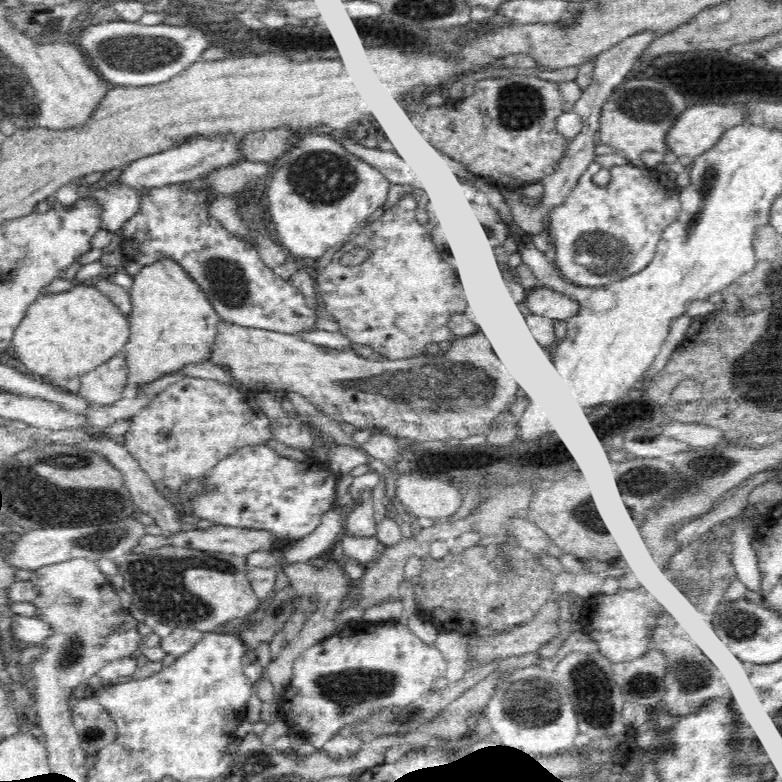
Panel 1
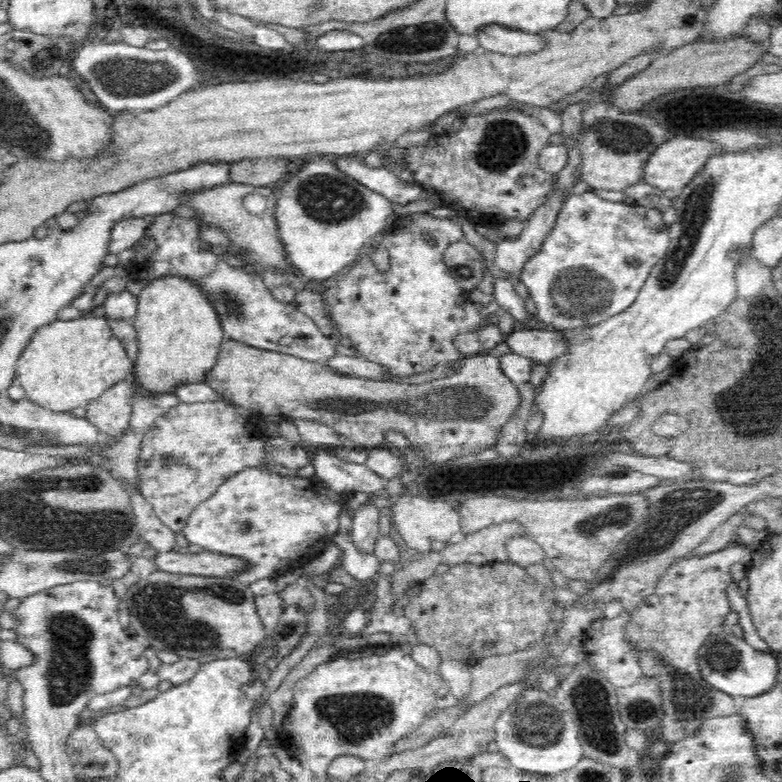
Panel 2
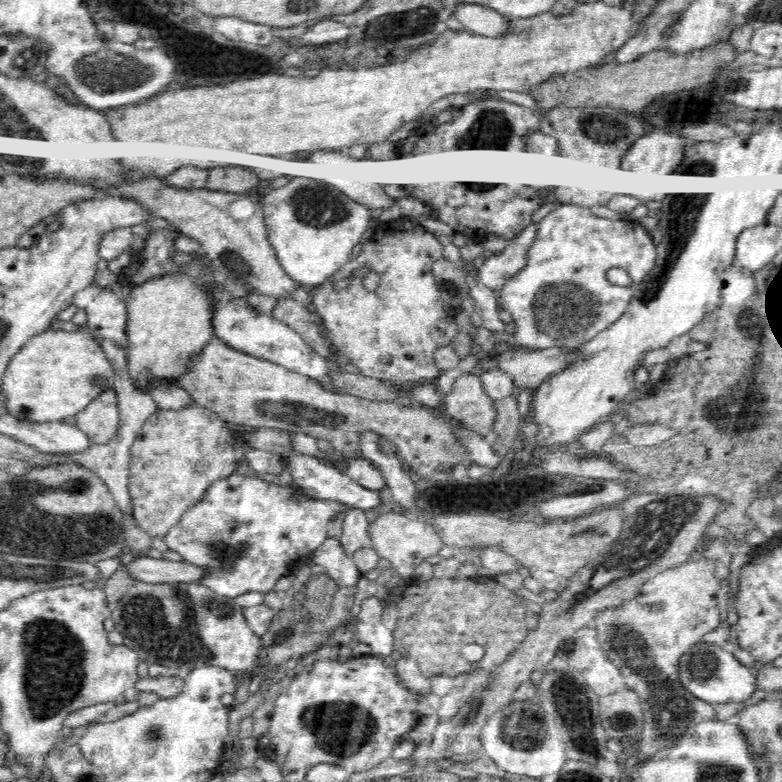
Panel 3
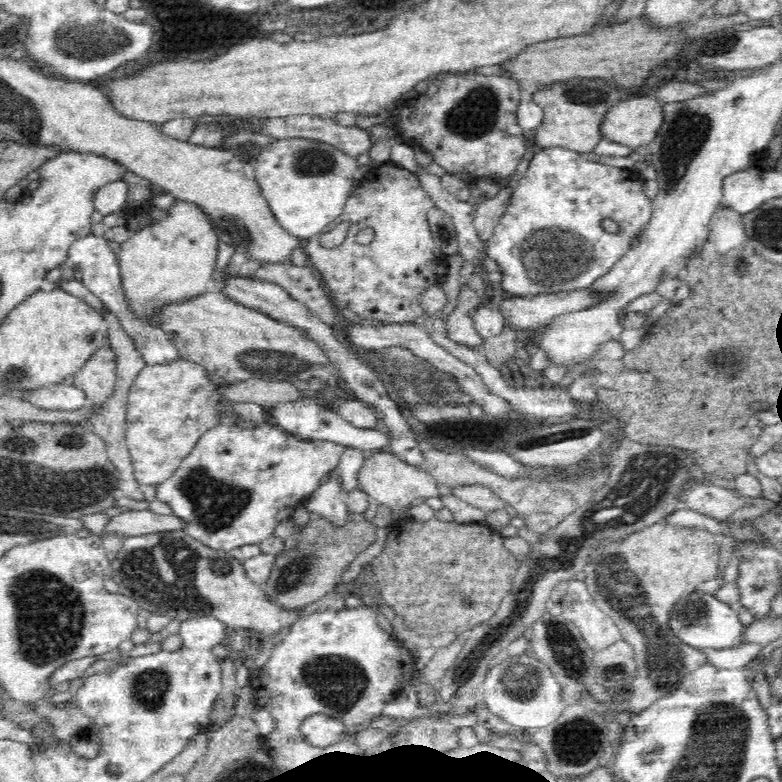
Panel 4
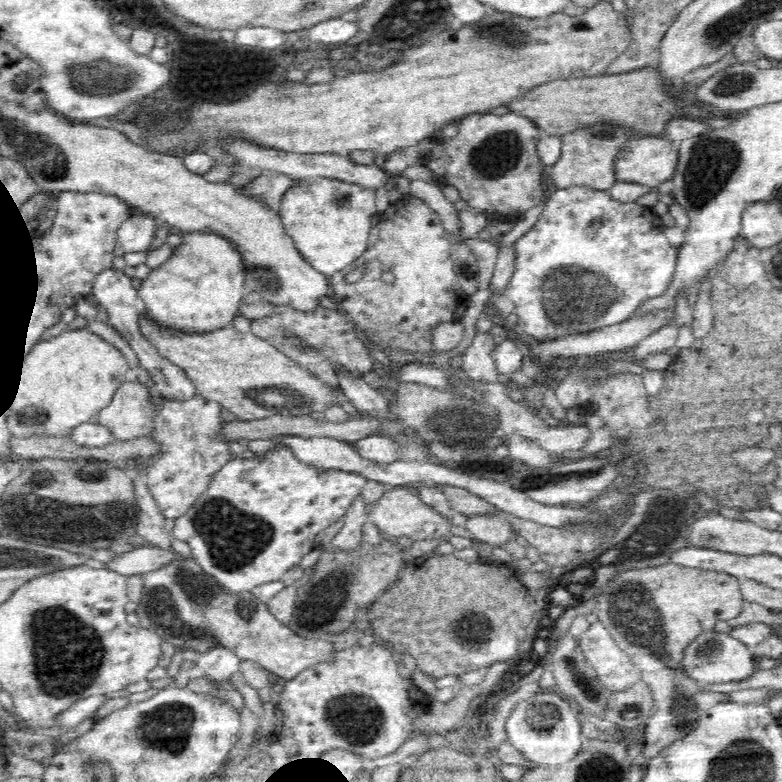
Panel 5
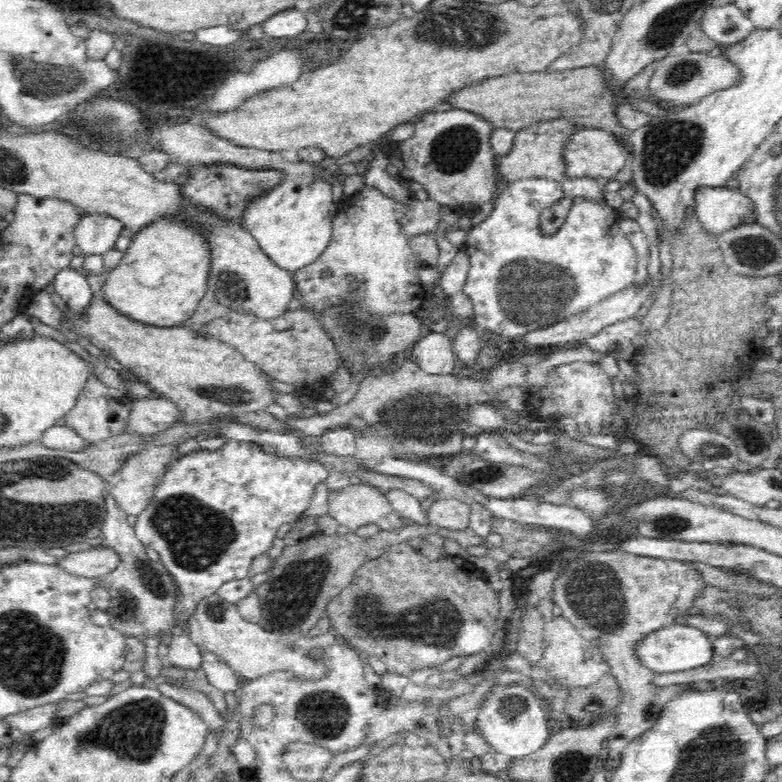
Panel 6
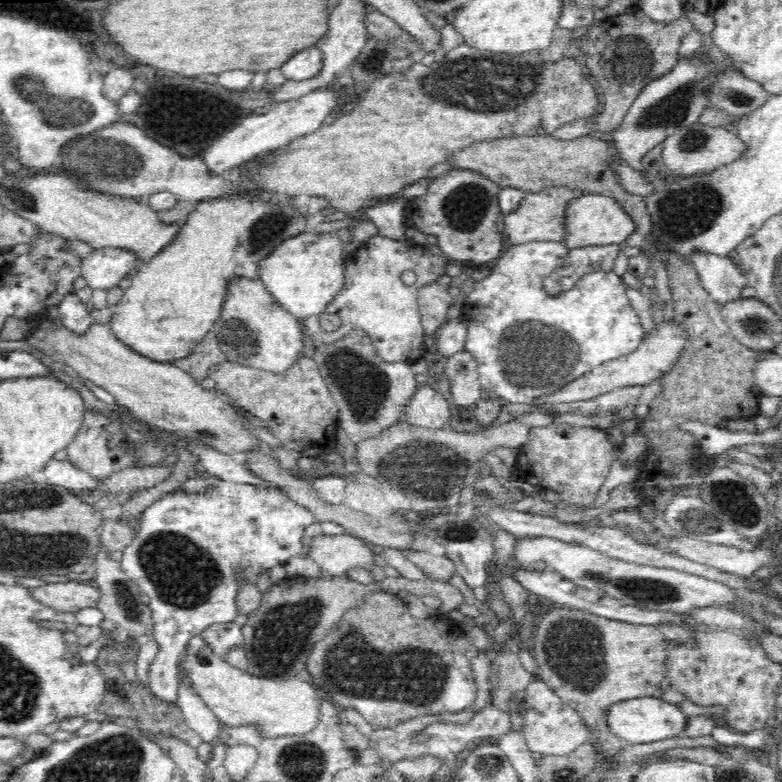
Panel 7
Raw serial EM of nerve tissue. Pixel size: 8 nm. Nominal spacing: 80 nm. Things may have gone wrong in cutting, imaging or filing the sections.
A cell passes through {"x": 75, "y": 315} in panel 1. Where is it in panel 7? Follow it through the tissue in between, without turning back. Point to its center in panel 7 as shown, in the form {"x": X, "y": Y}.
{"x": 11, "y": 431}

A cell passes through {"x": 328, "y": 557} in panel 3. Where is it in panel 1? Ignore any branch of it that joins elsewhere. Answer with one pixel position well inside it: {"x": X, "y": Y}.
{"x": 363, "y": 551}

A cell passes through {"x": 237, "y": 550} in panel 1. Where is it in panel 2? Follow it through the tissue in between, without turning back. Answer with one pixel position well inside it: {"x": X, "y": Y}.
{"x": 170, "y": 564}

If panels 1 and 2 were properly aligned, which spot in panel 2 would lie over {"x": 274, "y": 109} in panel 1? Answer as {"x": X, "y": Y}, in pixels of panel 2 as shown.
{"x": 276, "y": 132}

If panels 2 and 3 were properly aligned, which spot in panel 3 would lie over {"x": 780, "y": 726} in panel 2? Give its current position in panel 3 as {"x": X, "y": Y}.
{"x": 764, "y": 736}

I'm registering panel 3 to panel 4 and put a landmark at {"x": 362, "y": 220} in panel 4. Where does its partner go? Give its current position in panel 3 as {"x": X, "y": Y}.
{"x": 371, "y": 270}

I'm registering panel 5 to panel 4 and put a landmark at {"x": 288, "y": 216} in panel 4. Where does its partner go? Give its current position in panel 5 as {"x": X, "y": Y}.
{"x": 309, "y": 253}

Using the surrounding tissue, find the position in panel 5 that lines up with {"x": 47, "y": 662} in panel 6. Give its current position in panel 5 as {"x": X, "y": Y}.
{"x": 81, "y": 661}

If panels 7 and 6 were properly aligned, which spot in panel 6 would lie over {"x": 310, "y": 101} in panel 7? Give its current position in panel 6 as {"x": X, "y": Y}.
{"x": 293, "y": 54}

